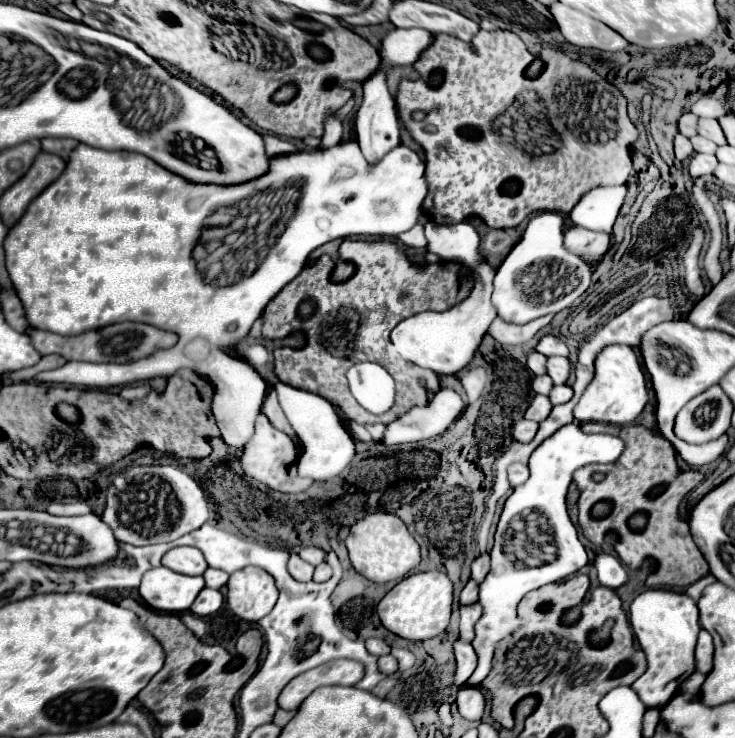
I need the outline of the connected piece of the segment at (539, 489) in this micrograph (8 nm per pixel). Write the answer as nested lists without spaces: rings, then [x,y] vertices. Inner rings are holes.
[[[568,424],[560,428],[560,432],[554,432],[548,440],[544,440],[530,456],[530,478],[514,488],[514,492],[506,498],[496,536],[494,536],[494,548],[490,550],[490,572],[486,574],[484,582],[480,584],[480,594],[478,600],[484,608],[484,616],[476,624],[476,636],[472,640],[472,646],[476,648],[478,654],[478,668],[470,676],[468,684],[480,684],[484,676],[492,668],[492,656],[496,642],[504,640],[508,634],[514,632],[516,624],[516,606],[528,594],[530,590],[536,590],[544,584],[558,582],[574,572],[578,572],[582,566],[588,564],[588,554],[582,542],[578,540],[578,532],[574,524],[570,522],[568,510],[566,510],[566,492],[572,482],[572,474],[576,468],[586,466],[590,462],[600,462],[600,464],[612,464],[618,460],[622,454],[624,442],[618,440],[616,436],[610,434],[584,434],[580,426]],[[526,514],[538,514],[538,518],[544,518],[550,526],[552,536],[544,536],[544,542],[538,542],[534,546],[534,536],[526,532],[526,536],[518,542],[518,546],[524,544],[524,552],[516,554],[516,548],[510,548],[508,544],[508,530],[512,520],[518,516]],[[532,550],[532,554],[528,554]]]

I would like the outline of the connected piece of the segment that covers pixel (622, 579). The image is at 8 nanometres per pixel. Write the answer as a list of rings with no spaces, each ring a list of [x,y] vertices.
[[[600,554],[600,556],[596,556],[594,566],[598,570],[598,580],[602,586],[618,590],[618,588],[624,588],[630,584],[630,574],[618,562],[618,558],[614,558],[610,554]]]

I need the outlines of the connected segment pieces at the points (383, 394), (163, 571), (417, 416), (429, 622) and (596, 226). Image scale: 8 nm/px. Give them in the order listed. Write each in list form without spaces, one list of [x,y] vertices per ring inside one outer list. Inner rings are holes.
[[[360,362],[348,370],[348,382],[354,398],[372,414],[392,410],[396,400],[394,378],[378,364]]]
[[[158,566],[144,574],[138,592],[152,610],[178,614],[190,608],[202,588],[202,576],[184,576],[164,566]]]
[[[442,388],[436,396],[432,396],[428,406],[412,408],[396,422],[388,424],[382,442],[404,444],[404,442],[430,440],[442,434],[452,424],[452,420],[460,416],[462,410],[464,410],[464,402],[460,394],[456,394],[450,388]]]
[[[418,572],[402,578],[378,604],[378,616],[386,630],[406,640],[428,640],[442,634],[450,620],[452,582],[442,572]]]
[[[626,186],[594,188],[572,208],[568,216],[572,224],[612,234],[612,226],[624,202],[624,196],[626,196]]]

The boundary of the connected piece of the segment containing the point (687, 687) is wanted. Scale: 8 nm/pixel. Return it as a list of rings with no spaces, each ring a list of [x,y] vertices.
[[[694,672],[694,674],[682,684],[682,692],[698,694],[700,688],[702,688],[702,684],[704,684],[704,680],[706,680],[706,674],[702,674],[702,672]]]

